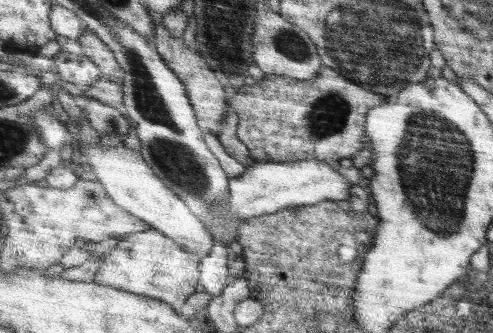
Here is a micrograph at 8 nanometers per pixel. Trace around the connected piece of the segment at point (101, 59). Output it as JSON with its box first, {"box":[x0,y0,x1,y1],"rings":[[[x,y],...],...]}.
{"box":[80,30,127,85],"rings":[[[88,30],[86,35],[80,38],[83,54],[89,56],[92,61],[98,64],[103,76],[109,77],[114,83],[124,85],[127,82],[124,68],[117,62],[117,56],[108,44],[105,44],[99,35]]]}

